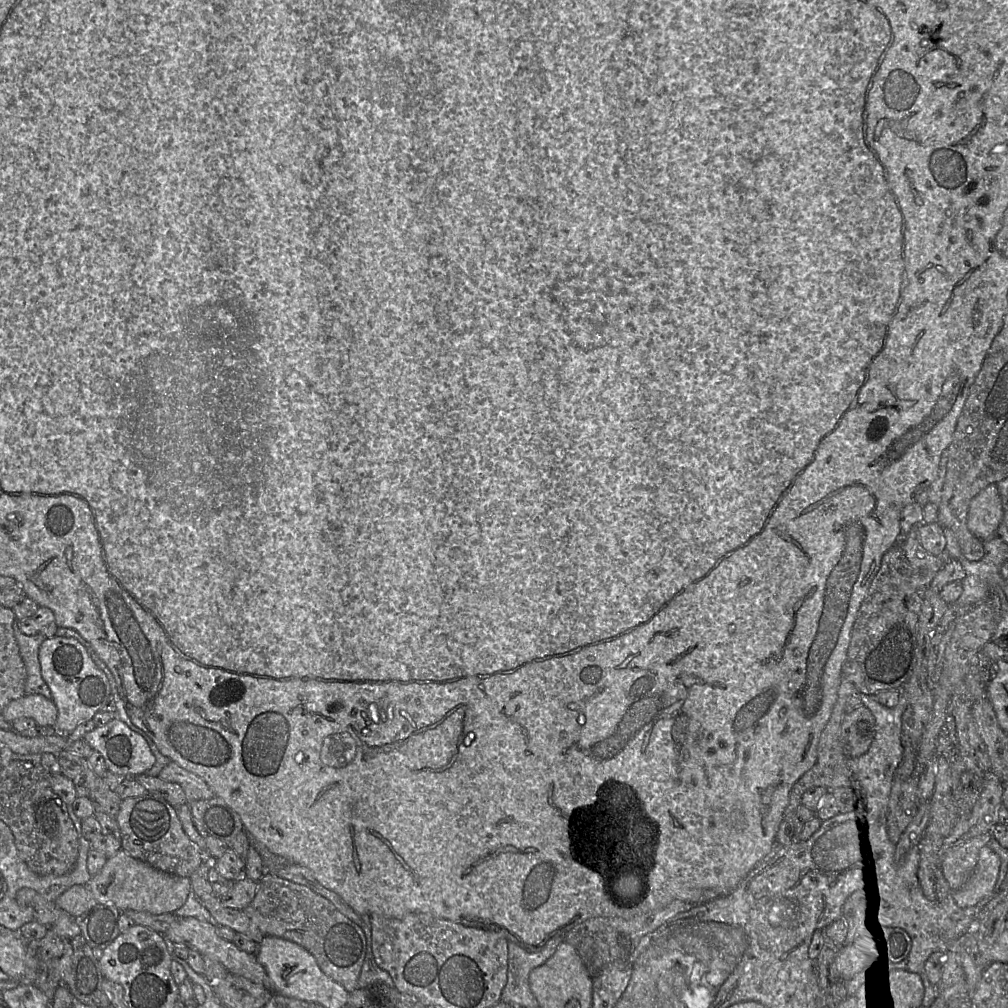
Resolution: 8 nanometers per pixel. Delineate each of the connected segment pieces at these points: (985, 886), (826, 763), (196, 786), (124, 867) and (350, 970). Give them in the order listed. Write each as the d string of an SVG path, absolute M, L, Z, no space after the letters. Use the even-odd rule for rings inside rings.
M989 846L981 849L975 872L958 891L953 893L961 908L973 907L995 894L999 878L1001 858Z
M845 678L841 679L837 700L832 709L831 716L823 729L817 749L817 761L803 776L793 785L790 796L789 803L785 809L784 816L794 812L798 806L801 804L802 795L809 789L814 787L823 787L828 791L834 789L845 789L854 790L854 775L851 769L848 767L848 757L843 753L843 749L840 743L840 729L843 716L846 713L844 707L849 696L856 695L859 697L859 690L854 686L853 683Z
M170 761L159 773L162 780L174 782L181 786L188 803L215 797L208 784L194 773L182 768L176 762Z
M123 849L108 858L103 868L85 886L99 904L112 904L121 912L131 909L154 915L174 913L185 904L192 889L189 878L158 870L131 857Z
M265 874L257 882L254 899L242 911L264 936L279 937L305 948L315 958L322 972L347 992L358 988L366 955L365 934L326 898L306 886L274 874Z

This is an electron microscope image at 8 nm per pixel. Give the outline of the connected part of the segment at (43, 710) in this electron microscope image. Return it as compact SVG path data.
M31 694L10 701L1 715L9 723L20 718L32 718L38 728L53 728L58 711L51 699L40 694Z

